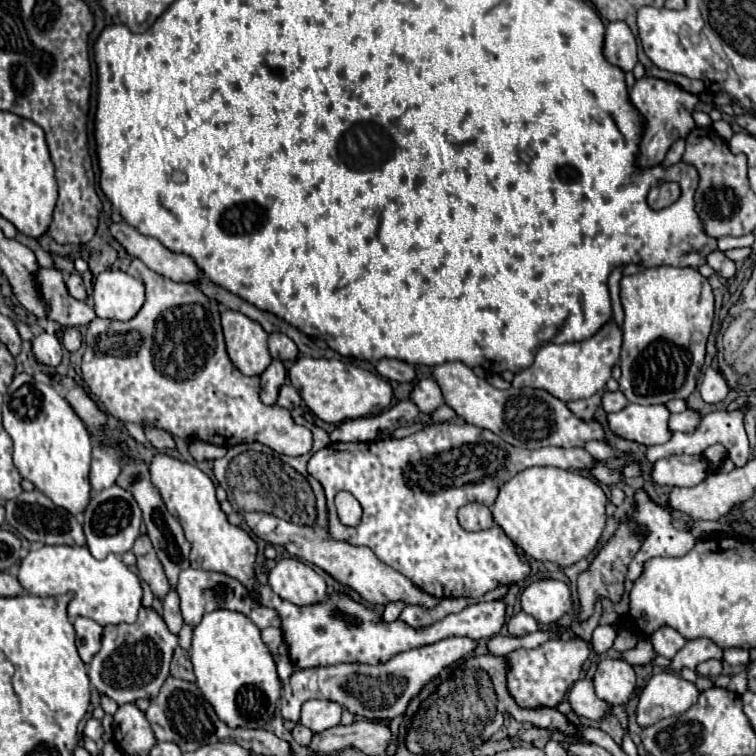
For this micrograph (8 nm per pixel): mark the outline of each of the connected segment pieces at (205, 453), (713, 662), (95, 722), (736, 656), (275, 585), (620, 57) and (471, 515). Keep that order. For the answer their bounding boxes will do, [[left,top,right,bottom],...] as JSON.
[[189,441,227,461],[697,659,723,677],[85,719,103,741],[723,649,749,665],[269,559,327,605],[605,21,637,71],[459,503,493,531]]

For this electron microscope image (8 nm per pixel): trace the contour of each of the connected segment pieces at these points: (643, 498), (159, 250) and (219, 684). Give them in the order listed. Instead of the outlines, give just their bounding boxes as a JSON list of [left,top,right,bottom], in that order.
[[629,491,697,581],[111,223,205,283],[191,609,281,729]]

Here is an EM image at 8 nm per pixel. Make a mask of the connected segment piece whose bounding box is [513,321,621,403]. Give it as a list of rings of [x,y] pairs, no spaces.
[[[609,321],[599,333],[585,341],[577,343],[545,343],[537,355],[535,363],[525,371],[517,373],[513,379],[513,387],[533,387],[551,393],[561,401],[577,401],[587,399],[601,391],[605,383],[611,379],[611,369],[621,355],[621,329]]]

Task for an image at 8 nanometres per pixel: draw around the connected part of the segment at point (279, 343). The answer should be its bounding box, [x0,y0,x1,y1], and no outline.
[269,333,297,361]

